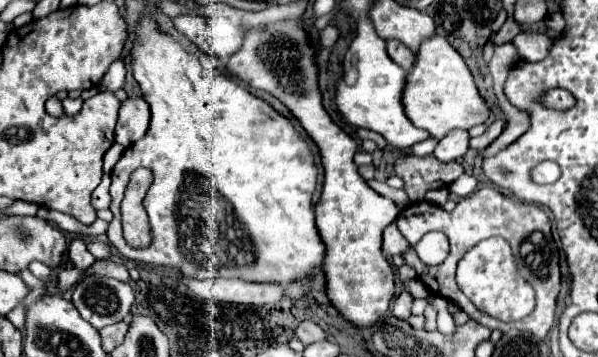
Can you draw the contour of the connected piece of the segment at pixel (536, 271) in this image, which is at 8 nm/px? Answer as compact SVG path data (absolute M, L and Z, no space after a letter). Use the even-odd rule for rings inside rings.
M483 187L475 193L471 193L469 197L461 199L457 203L457 207L453 211L449 211L447 215L441 215L441 207L437 205L431 205L427 201L421 201L421 203L411 203L407 205L399 217L397 217L397 227L399 231L403 233L403 237L409 241L409 249L403 253L403 259L407 265L411 265L415 271L417 271L417 277L431 289L431 293L435 295L441 295L457 305L461 305L463 311L469 313L471 319L479 321L481 325L489 327L489 329L499 329L499 331L507 331L513 327L513 323L503 323L503 321L495 321L493 317L489 317L487 313L479 311L471 301L469 297L457 287L455 283L455 269L457 269L457 263L459 259L473 247L477 245L481 239L487 239L487 237L503 237L509 241L515 257L517 257L517 265L519 265L519 271L521 275L531 281L535 293L537 293L537 307L535 311L525 317L525 329L535 333L537 337L547 337L549 329L553 327L553 319L555 319L555 309L557 309L557 295L559 295L559 287L561 287L561 271L559 271L559 251L557 251L557 245L551 237L551 223L549 223L549 217L547 213L533 205L533 203L519 203L519 201L513 201L511 197L505 197L501 195L499 191L495 191L493 187ZM427 231L441 231L449 237L449 257L431 267L431 265L425 265L417 253L415 253L415 243L427 233Z

